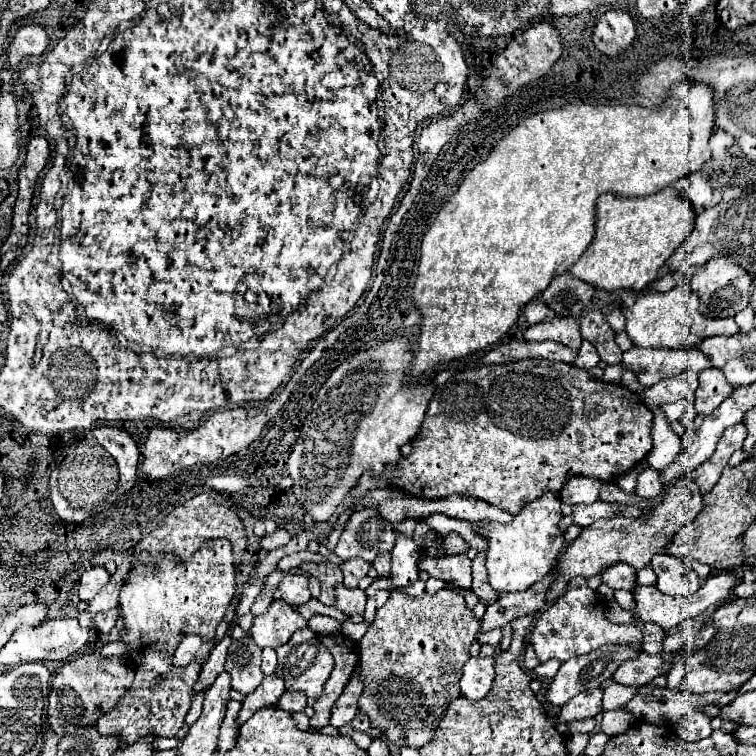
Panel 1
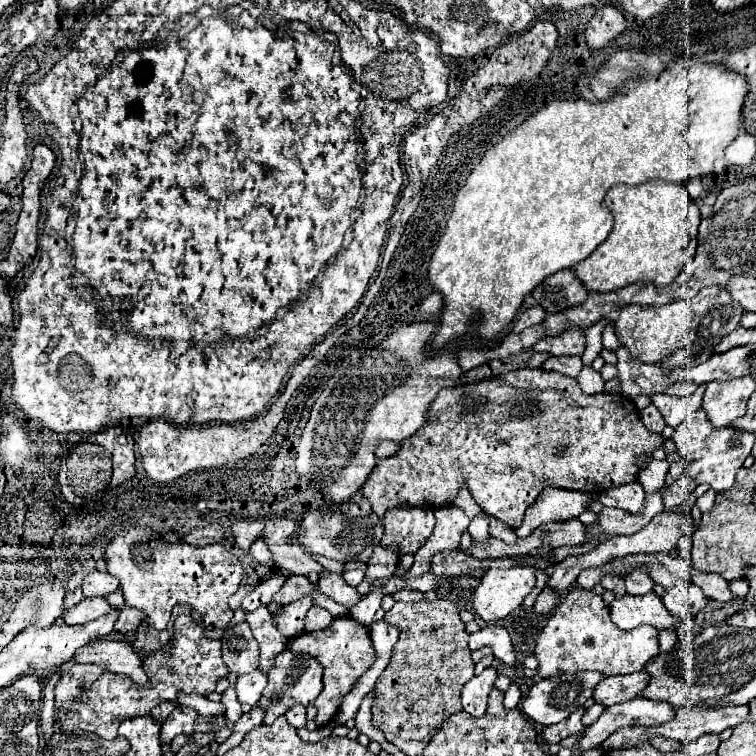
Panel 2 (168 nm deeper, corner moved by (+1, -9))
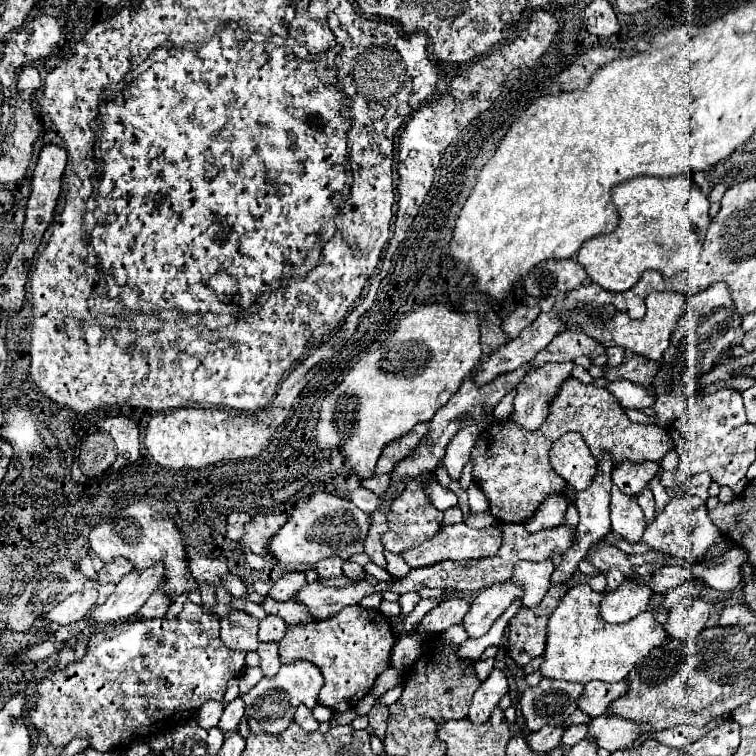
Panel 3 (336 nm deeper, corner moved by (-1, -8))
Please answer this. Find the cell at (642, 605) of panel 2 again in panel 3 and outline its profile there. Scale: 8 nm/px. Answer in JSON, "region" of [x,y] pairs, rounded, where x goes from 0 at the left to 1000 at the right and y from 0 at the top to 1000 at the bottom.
{"region":[[[828,766],[815,782],[802,784],[794,813],[804,824],[828,824],[844,816],[849,808],[857,808],[862,790],[865,782],[860,776]]]}

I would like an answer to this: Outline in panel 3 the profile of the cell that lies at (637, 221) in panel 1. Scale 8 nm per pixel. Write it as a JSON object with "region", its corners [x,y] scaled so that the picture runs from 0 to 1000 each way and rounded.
{"region":[[[897,231],[889,237],[839,234],[810,250],[810,269],[817,274],[817,282],[820,282],[820,295],[815,306],[780,316],[775,327],[767,327],[765,332],[765,348],[775,356],[783,374],[791,374],[802,385],[823,388],[836,377],[841,377],[841,372],[854,356],[868,356],[878,366],[889,366],[910,356],[923,343],[931,321],[931,311],[937,306],[937,295],[939,295],[939,284],[937,284],[939,266],[921,247],[913,231]]]}

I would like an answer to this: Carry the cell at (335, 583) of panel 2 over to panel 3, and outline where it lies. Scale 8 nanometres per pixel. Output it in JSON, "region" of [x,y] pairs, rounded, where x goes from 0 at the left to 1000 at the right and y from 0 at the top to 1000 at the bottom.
{"region":[[[447,734],[426,739],[418,745],[421,761],[452,761],[452,739]]]}

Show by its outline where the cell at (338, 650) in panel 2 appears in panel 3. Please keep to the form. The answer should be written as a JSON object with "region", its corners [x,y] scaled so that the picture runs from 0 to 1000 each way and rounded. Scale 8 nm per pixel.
{"region":[[[463,800],[429,821],[418,821],[402,829],[381,827],[378,840],[368,851],[368,864],[373,877],[386,877],[394,869],[415,877],[429,893],[421,933],[434,935],[442,943],[455,943],[471,935],[471,930],[487,919],[497,896],[516,880],[513,872],[521,848],[524,845],[516,837],[516,824],[503,808]]]}

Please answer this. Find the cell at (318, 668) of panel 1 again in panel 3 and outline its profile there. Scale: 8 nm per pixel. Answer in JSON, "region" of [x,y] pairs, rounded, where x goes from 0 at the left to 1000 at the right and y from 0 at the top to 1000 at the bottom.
{"region":[[[389,874],[389,877],[373,880],[362,896],[349,896],[341,903],[341,909],[336,909],[336,914],[323,919],[323,927],[325,927],[323,951],[328,954],[336,970],[349,967],[349,970],[365,972],[386,956],[394,933],[405,933],[415,938],[423,909],[426,909],[426,890],[410,874]]]}

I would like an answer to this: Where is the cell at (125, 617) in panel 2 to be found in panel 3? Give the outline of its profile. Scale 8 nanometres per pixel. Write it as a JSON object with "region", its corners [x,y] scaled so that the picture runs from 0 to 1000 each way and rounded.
{"region":[[[212,779],[212,782],[204,782],[198,787],[198,792],[185,803],[183,808],[183,816],[185,819],[196,819],[196,816],[217,816],[217,811],[222,808],[222,800],[228,798],[228,792],[222,792],[222,787]]]}

